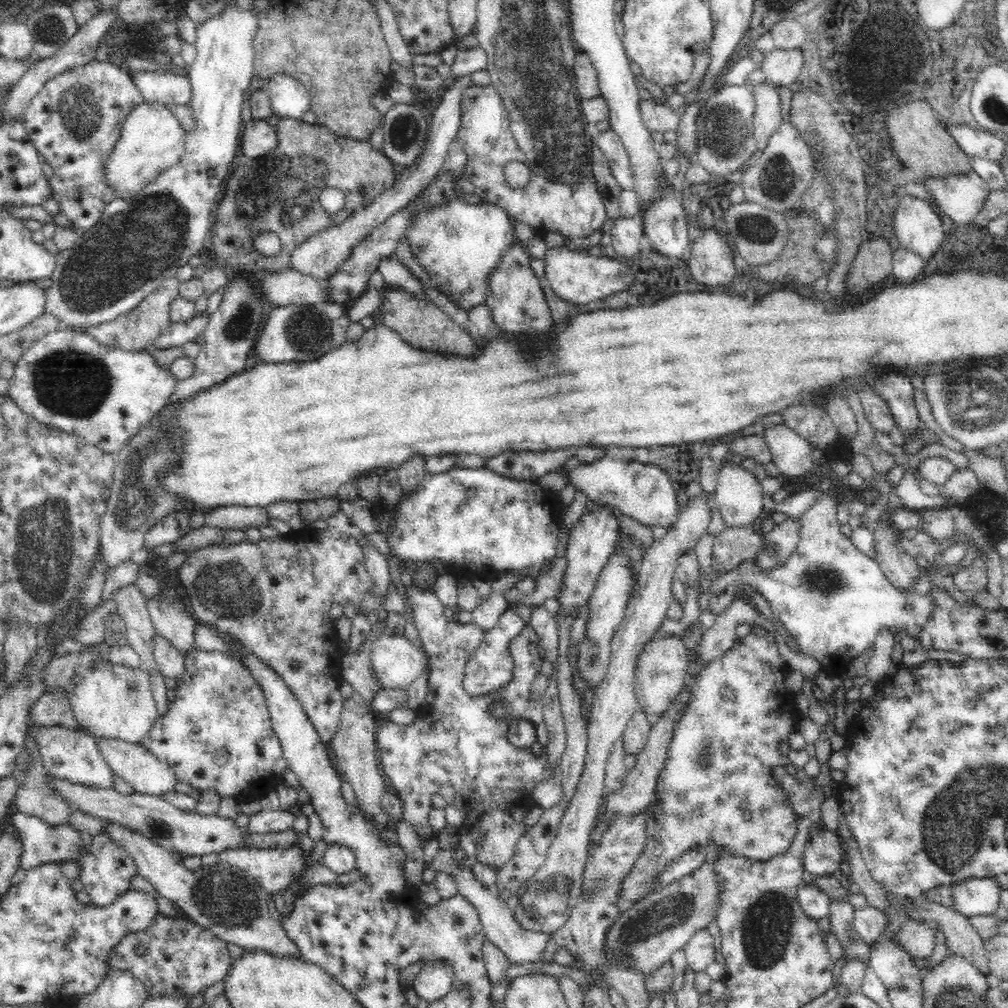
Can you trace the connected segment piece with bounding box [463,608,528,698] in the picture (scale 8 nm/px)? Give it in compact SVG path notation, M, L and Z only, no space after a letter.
M514 608L506 609L498 619L498 622L487 631L484 631L479 646L476 647L467 658L463 671L463 687L466 694L472 698L481 696L495 697L496 692L506 688L515 678L515 662L511 653L510 643L521 630L528 624L525 611L516 611Z

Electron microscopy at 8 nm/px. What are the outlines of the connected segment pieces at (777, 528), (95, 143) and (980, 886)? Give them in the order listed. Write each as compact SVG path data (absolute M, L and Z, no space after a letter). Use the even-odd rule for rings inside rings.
M787 518L782 524L774 525L767 534L762 534L758 554L753 558L752 565L760 573L774 571L782 566L795 551L798 527L797 519Z
M98 59L86 66L67 70L46 82L23 112L31 140L40 156L44 156L53 168L53 175L48 181L58 203L59 213L64 214L79 233L94 226L104 206L114 200L113 194L104 188L104 181L100 181L100 166L118 140L124 119L132 107L138 106L142 101L142 95L134 85L131 73L123 71L108 59Z
M970 878L951 885L951 908L964 917L993 915L1000 904L1000 886L988 878Z

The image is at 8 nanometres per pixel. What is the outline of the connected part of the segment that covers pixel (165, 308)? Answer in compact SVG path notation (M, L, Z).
M172 276L161 282L131 313L123 317L116 318L102 325L93 326L86 330L100 344L114 348L123 348L124 350L141 351L146 348L146 344L150 344L160 332L170 324L169 310L171 302L178 297L179 280Z

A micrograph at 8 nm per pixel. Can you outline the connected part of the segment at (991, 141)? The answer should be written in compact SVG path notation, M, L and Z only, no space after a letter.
M948 126L952 136L956 138L962 150L971 157L1002 164L1006 154L1007 143L986 130L966 126Z

